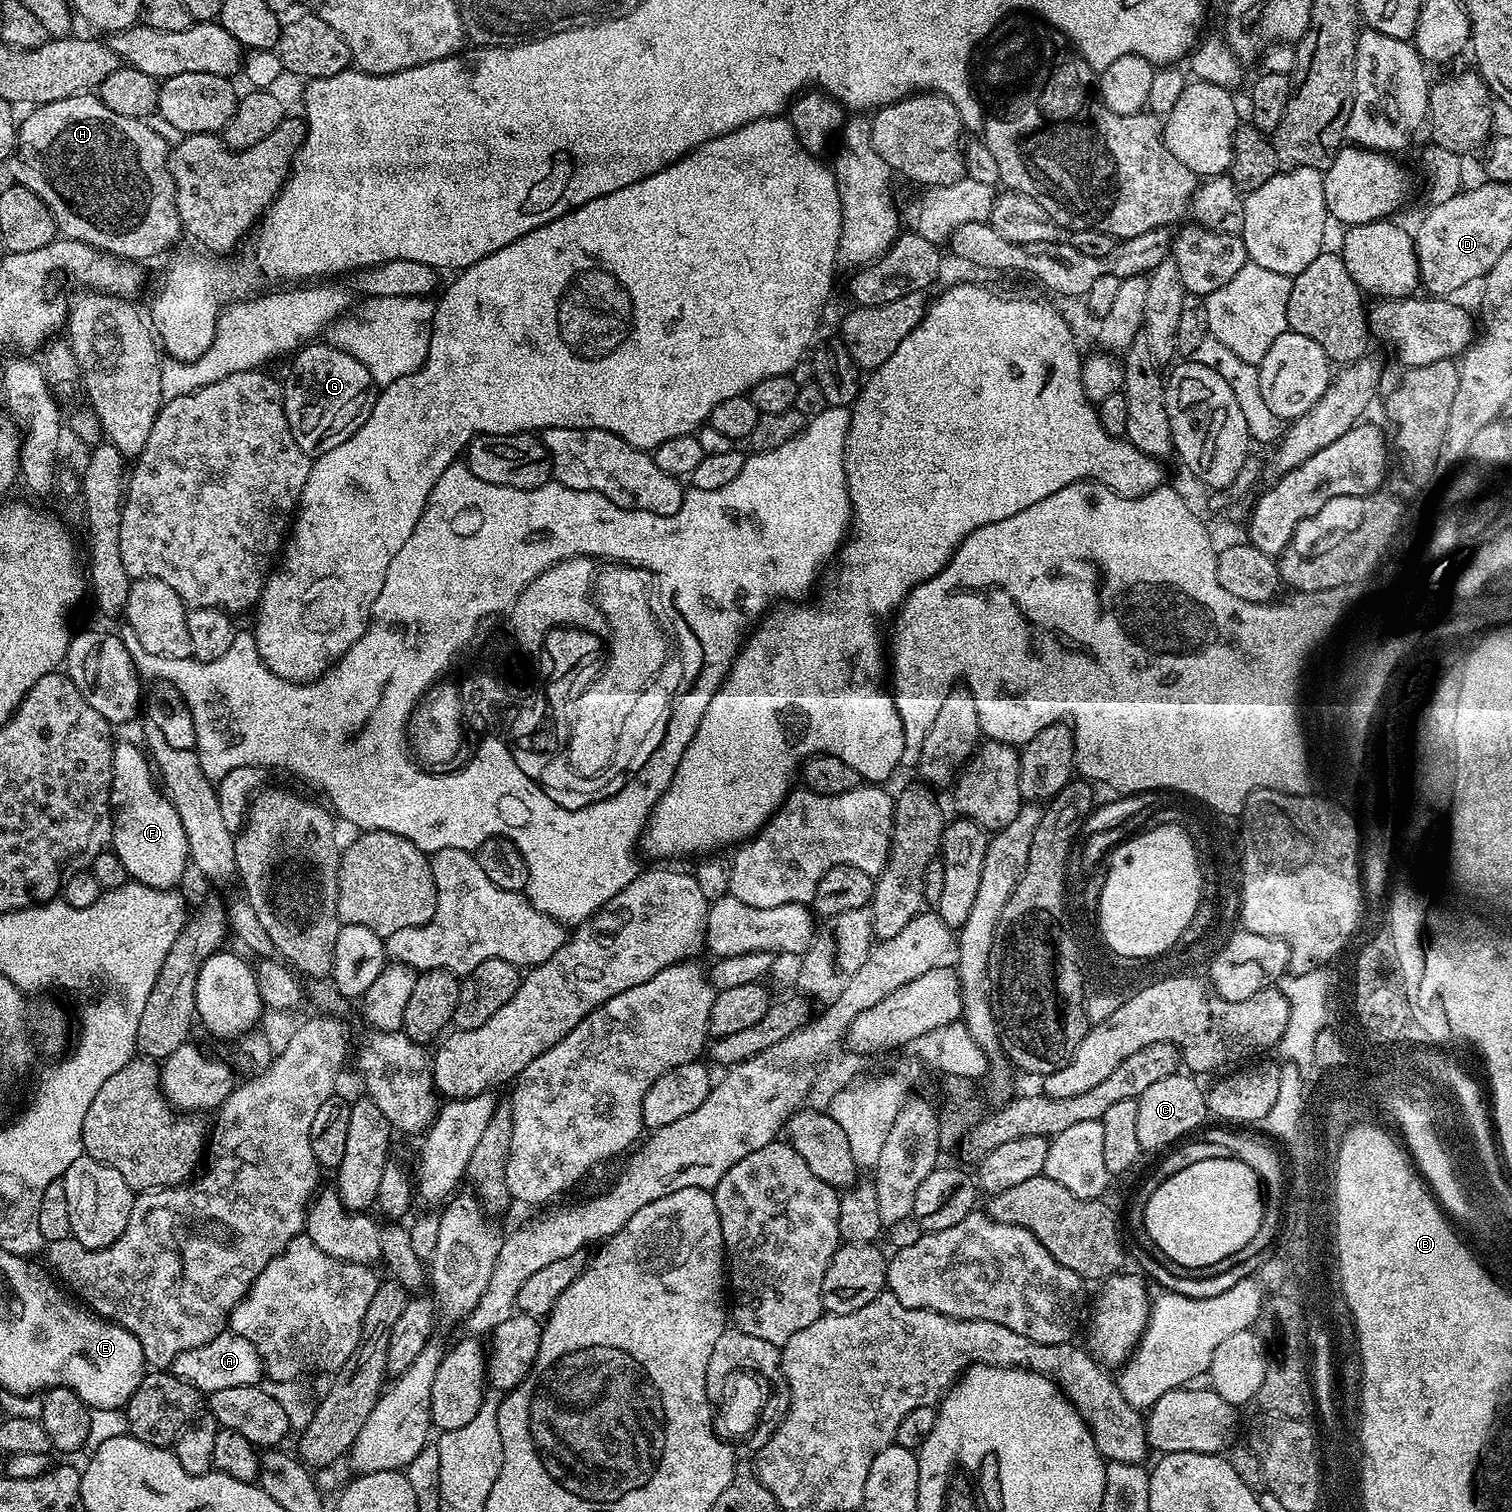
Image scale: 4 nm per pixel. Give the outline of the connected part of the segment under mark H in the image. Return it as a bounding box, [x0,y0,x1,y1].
[6,94,182,262]

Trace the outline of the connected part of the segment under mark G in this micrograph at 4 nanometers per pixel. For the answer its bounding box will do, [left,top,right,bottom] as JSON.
[282,342,374,458]

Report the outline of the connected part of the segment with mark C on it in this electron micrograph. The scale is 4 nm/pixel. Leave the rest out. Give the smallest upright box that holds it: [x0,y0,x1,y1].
[1136,1074,1209,1153]

